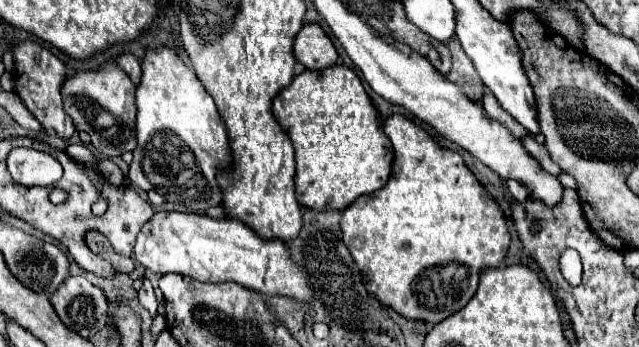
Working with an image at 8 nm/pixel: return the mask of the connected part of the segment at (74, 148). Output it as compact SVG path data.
M83 144L70 145L66 152L68 155L74 158L78 158L88 164L97 166L98 158Z

